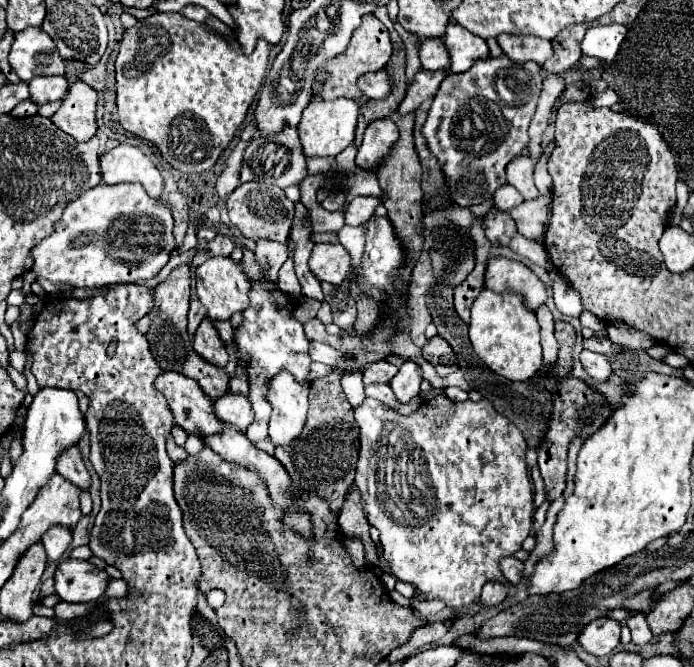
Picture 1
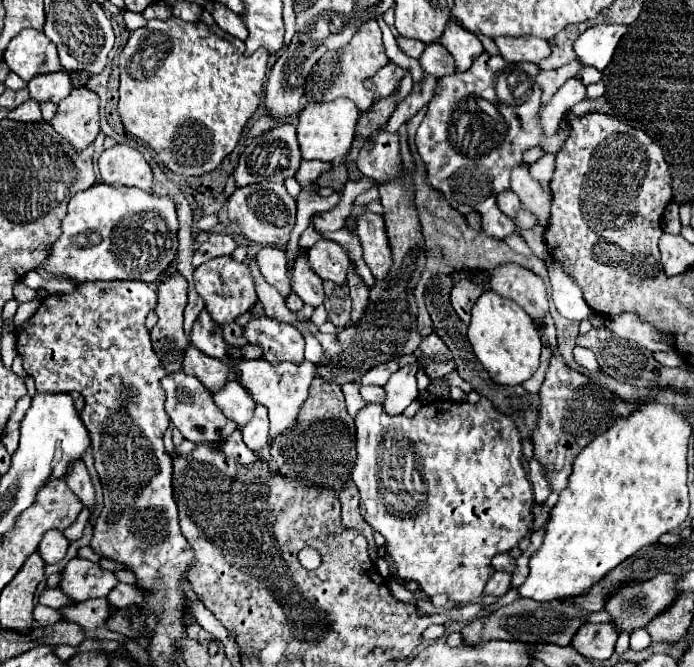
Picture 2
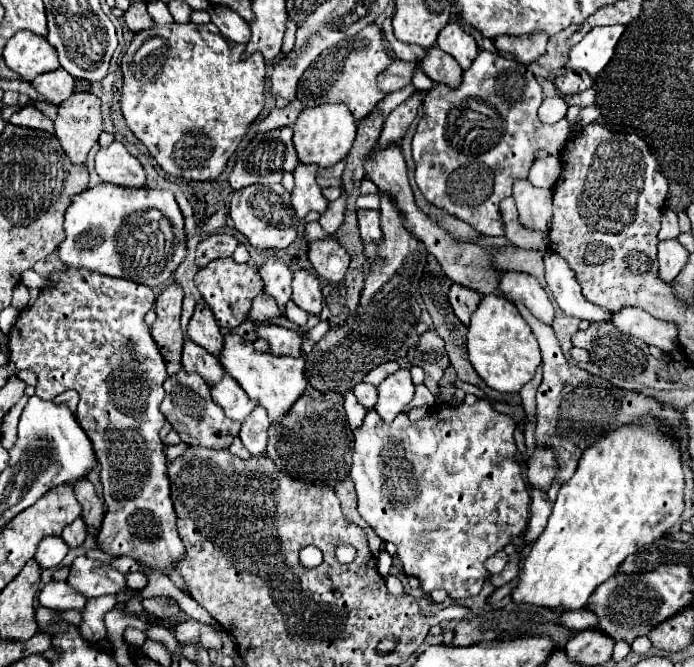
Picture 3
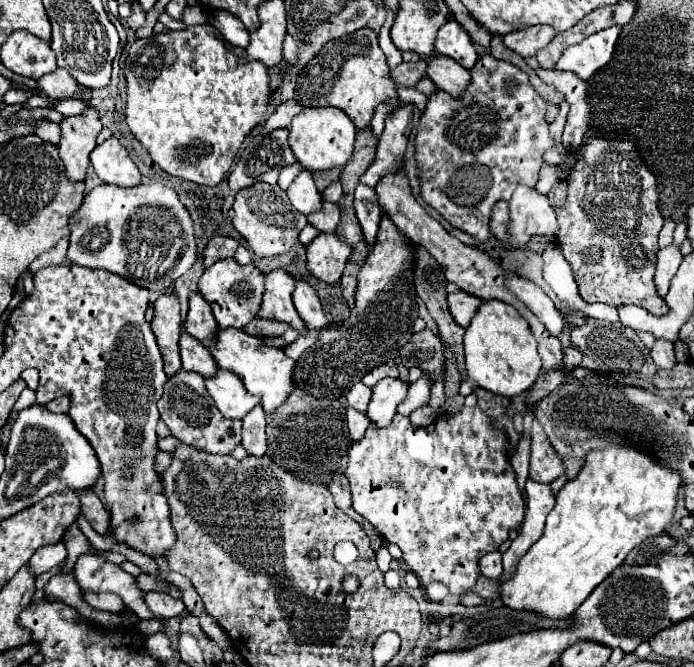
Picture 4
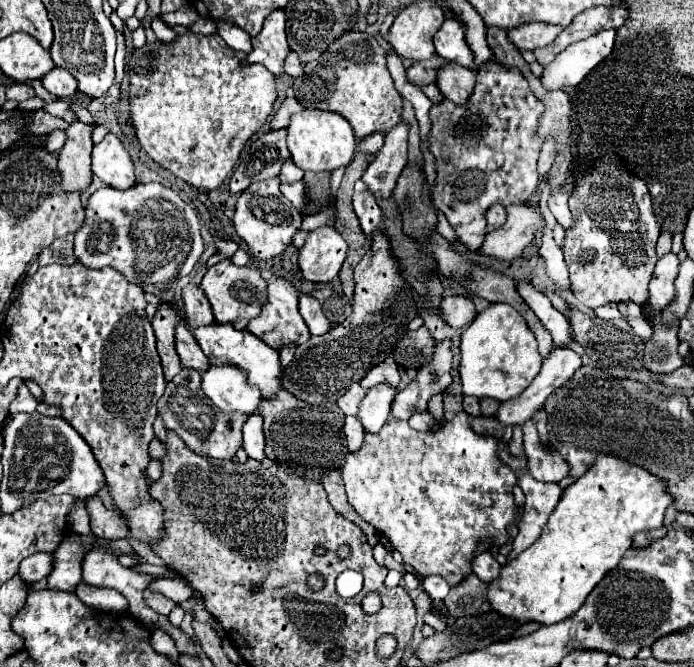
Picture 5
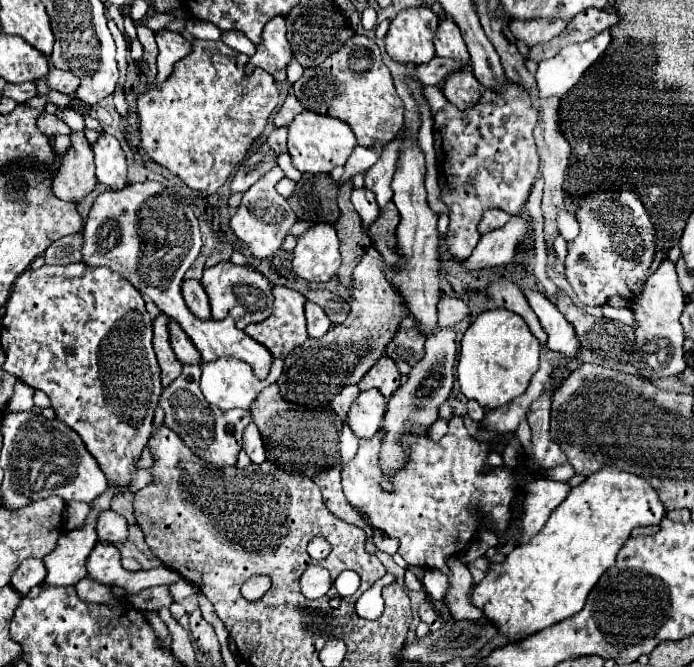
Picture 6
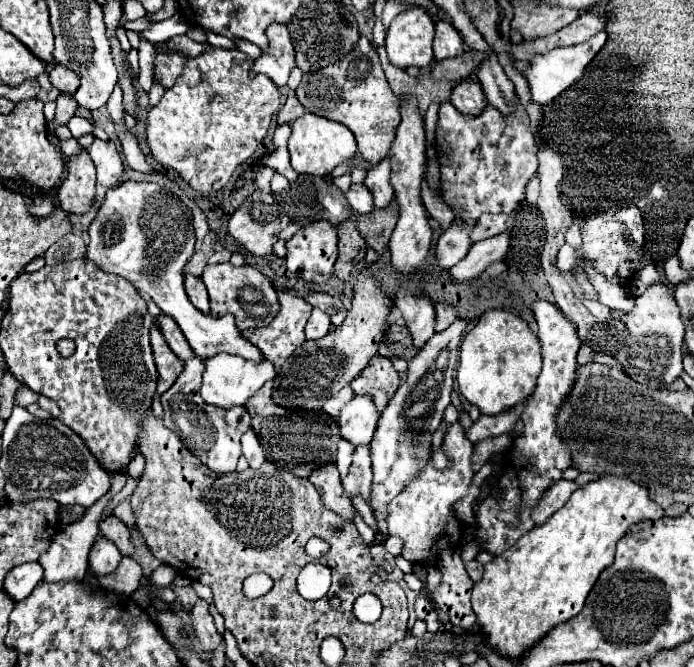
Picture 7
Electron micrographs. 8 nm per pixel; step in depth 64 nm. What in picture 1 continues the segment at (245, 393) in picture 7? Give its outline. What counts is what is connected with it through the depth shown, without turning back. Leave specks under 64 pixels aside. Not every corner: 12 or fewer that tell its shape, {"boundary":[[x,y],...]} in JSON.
{"boundary":[[230,390],[214,412],[242,432],[254,420],[248,396]]}

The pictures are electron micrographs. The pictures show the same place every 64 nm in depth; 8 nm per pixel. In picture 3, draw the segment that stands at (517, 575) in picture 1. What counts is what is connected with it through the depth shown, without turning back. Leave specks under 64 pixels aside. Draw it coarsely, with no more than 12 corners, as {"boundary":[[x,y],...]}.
{"boundary":[[496,552],[484,566],[490,574],[504,570],[506,552]]}

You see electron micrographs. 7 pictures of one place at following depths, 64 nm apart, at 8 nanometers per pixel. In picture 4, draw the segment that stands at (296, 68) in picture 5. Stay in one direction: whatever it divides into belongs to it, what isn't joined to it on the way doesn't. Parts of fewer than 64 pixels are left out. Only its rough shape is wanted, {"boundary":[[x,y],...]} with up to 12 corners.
{"boundary":[[290,34],[284,40],[284,62],[296,66],[298,46]]}

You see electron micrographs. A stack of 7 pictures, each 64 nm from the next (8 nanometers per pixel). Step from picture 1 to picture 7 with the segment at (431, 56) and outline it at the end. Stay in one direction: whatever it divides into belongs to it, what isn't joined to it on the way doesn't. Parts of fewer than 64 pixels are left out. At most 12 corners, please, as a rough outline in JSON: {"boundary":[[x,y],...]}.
{"boundary":[[466,78],[452,90],[450,102],[462,114],[480,116],[486,96]]}

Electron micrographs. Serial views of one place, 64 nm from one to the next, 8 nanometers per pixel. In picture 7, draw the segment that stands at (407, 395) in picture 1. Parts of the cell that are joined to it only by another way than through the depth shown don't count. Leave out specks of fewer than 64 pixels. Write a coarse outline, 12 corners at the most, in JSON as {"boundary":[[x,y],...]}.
{"boundary":[[354,396],[336,418],[338,434],[366,446],[380,414],[366,396]]}

